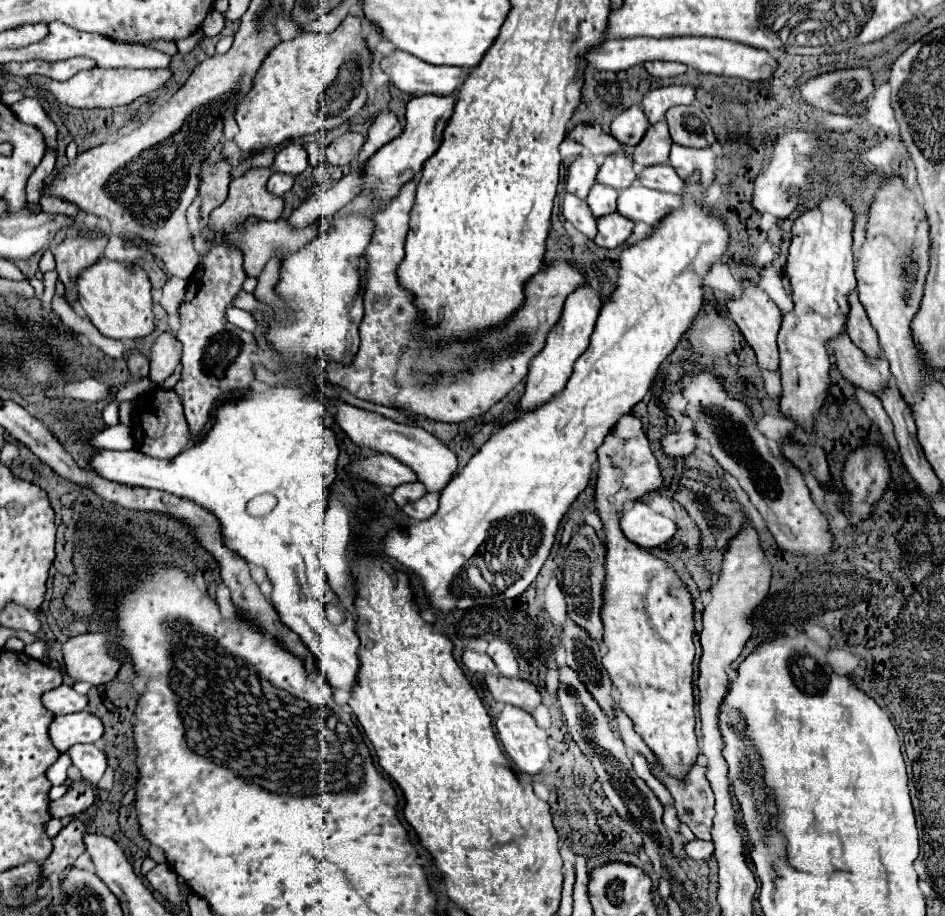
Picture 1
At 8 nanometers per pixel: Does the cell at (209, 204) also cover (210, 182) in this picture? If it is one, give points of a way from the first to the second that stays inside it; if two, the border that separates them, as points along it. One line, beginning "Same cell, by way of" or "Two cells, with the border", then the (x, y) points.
Same cell, by way of (211, 193)

